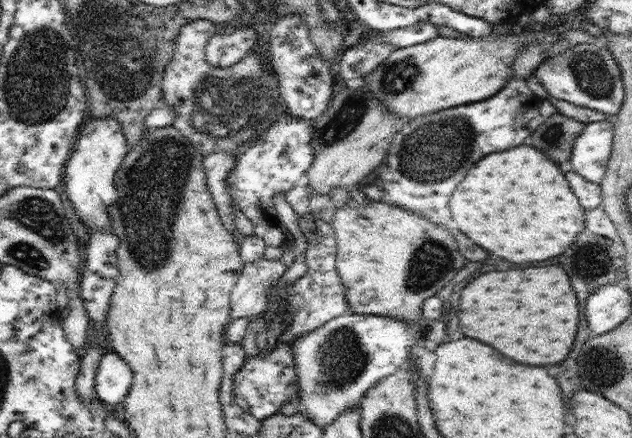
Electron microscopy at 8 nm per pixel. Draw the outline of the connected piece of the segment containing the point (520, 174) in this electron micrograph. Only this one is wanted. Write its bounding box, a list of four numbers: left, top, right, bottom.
[450,145,584,263]

